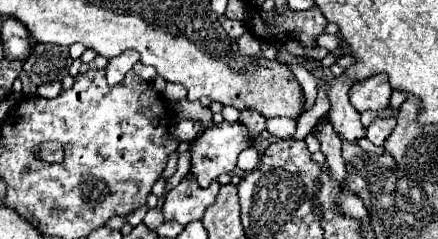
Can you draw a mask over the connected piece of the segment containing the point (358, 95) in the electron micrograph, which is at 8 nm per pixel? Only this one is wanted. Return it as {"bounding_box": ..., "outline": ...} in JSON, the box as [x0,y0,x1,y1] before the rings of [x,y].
{"bounding_box":[350,75,392,111],"outline":[[[372,75],[364,81],[358,81],[350,89],[350,103],[358,111],[380,111],[390,105],[390,95],[392,87],[388,83],[388,75]]]}

